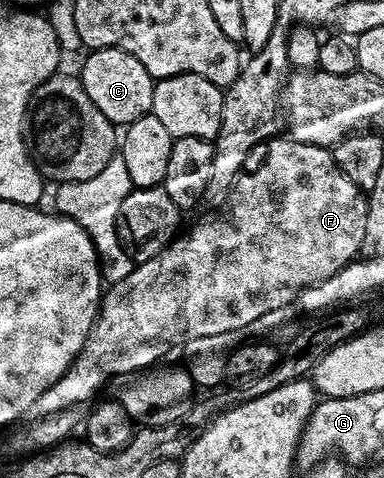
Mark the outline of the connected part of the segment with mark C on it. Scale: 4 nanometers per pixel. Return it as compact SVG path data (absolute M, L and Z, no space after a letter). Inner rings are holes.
M117 47L110 49L89 50L84 59L84 68L78 71L80 83L86 89L86 97L102 109L102 113L113 125L127 125L138 121L138 117L149 114L154 97L153 77L146 73L138 57L130 57Z

